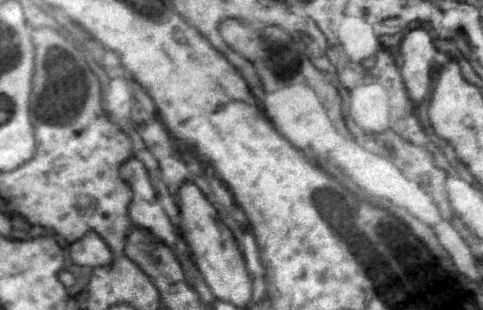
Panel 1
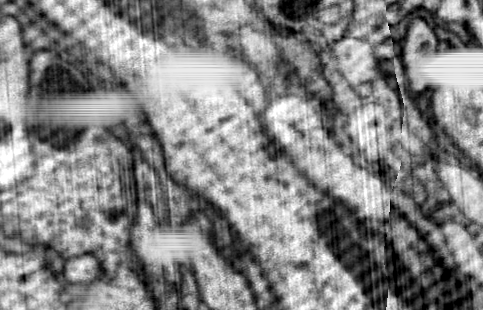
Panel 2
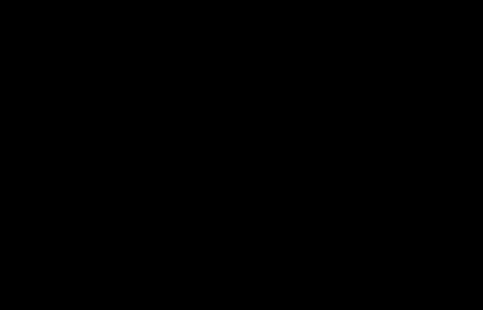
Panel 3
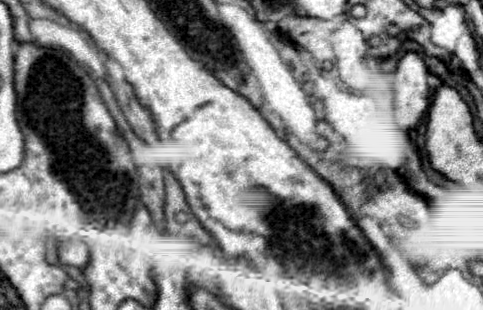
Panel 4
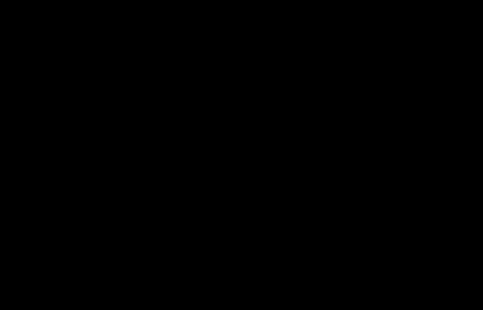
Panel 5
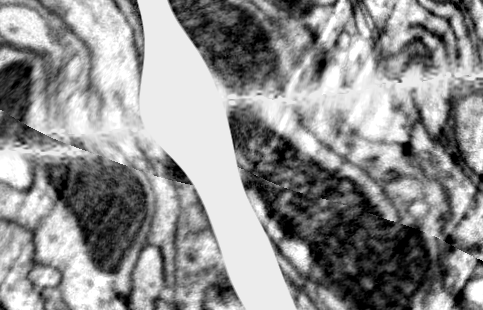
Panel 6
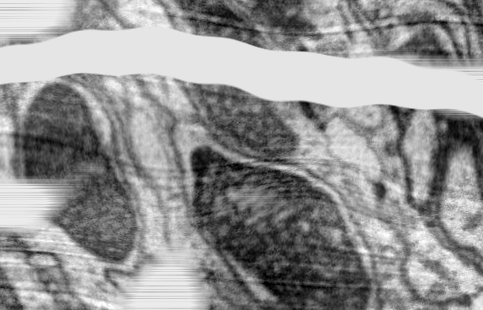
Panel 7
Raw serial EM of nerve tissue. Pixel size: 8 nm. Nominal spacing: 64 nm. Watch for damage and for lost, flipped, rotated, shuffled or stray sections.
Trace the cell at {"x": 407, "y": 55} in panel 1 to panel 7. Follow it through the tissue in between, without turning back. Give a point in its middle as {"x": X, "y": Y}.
{"x": 421, "y": 143}

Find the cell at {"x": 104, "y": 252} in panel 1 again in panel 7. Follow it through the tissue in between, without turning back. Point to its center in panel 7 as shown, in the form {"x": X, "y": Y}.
{"x": 42, "y": 261}

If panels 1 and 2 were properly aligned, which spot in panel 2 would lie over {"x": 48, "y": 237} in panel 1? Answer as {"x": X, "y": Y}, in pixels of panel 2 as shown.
{"x": 46, "y": 254}

